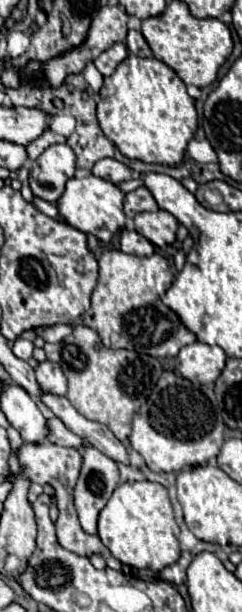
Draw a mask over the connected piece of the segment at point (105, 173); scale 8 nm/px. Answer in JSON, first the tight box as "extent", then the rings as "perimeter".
{"extent":[91,158,131,184],"perimeter":[[[103,158],[103,160],[95,162],[95,166],[93,166],[91,172],[93,172],[95,176],[103,178],[103,180],[111,180],[113,184],[131,178],[131,170],[129,170],[125,164],[117,162],[115,158]]]}

